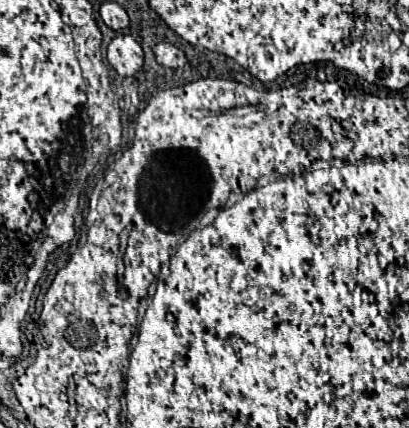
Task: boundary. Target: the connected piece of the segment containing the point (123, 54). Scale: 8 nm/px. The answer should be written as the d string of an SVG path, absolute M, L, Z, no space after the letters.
M117 35L107 47L107 61L121 77L131 77L143 67L143 49L131 35Z

